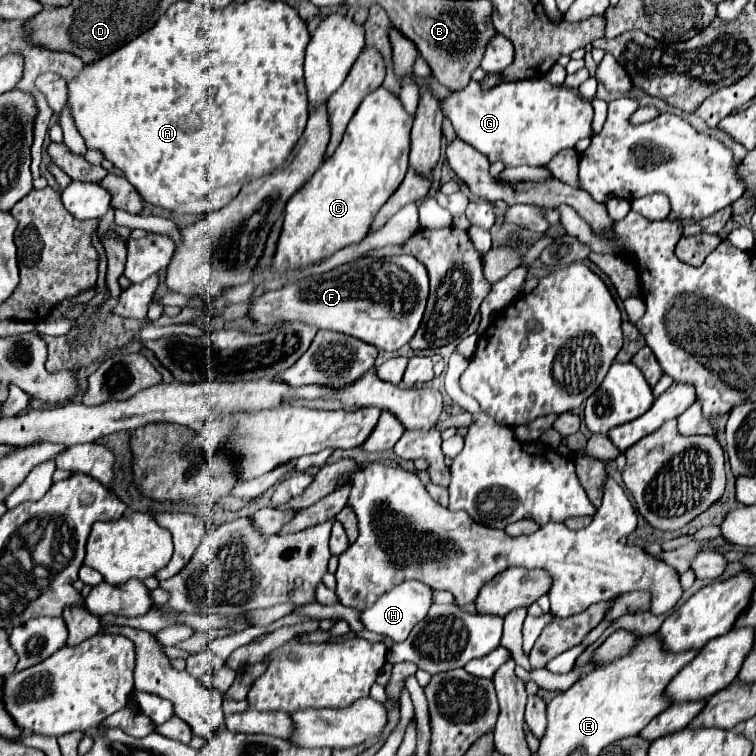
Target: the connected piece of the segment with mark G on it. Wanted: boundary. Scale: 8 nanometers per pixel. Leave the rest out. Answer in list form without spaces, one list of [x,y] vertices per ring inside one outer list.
[[[529,78],[519,82],[503,82],[495,88],[485,90],[479,80],[471,80],[465,88],[449,92],[439,106],[445,116],[453,122],[457,136],[485,154],[489,160],[501,160],[507,168],[527,164],[527,166],[543,166],[549,164],[563,148],[575,146],[581,138],[593,136],[593,106],[591,100],[583,100],[579,94],[565,86],[549,84],[545,78]]]

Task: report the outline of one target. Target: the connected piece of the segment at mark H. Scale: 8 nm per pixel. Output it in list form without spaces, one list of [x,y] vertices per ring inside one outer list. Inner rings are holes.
[[[407,580],[399,586],[395,586],[391,592],[385,592],[371,608],[363,610],[361,620],[365,624],[367,630],[381,634],[381,636],[389,636],[393,642],[403,642],[409,632],[413,630],[413,626],[423,620],[429,612],[429,608],[433,606],[433,588],[427,584],[421,584],[417,580]]]

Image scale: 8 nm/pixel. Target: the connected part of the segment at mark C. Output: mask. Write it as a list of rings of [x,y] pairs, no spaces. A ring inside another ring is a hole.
[[[383,86],[361,102],[335,154],[287,202],[283,228],[269,264],[277,278],[307,270],[367,236],[373,216],[407,174],[411,124],[413,118],[403,110],[399,98]]]

